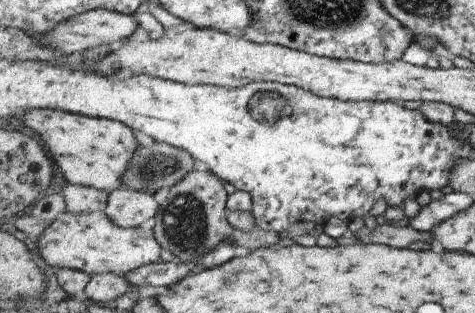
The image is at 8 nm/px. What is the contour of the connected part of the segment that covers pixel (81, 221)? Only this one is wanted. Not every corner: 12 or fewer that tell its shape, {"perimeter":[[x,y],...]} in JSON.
{"perimeter":[[59,216],[37,238],[50,266],[127,275],[163,262],[153,225]]}

